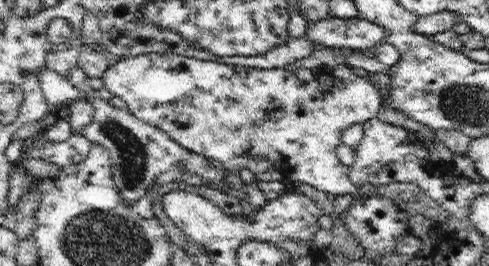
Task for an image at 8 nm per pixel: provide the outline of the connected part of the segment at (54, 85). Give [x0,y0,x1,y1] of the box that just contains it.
[37,65,114,111]

